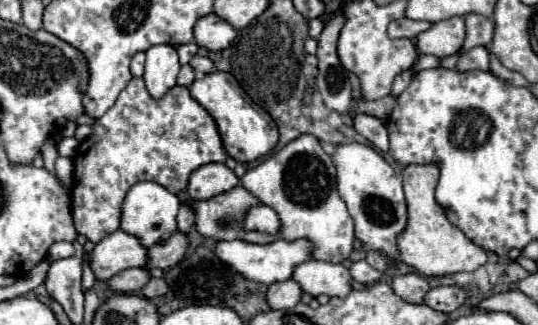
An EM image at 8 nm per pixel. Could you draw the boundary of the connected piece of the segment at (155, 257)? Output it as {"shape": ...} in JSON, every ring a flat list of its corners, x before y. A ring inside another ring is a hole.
{"shape":[[182,232,172,234,172,238,168,238,168,242,160,242,160,246,148,248,148,262,144,268,146,270,172,268,174,264,178,264,184,258,186,246,188,246,188,240]]}

